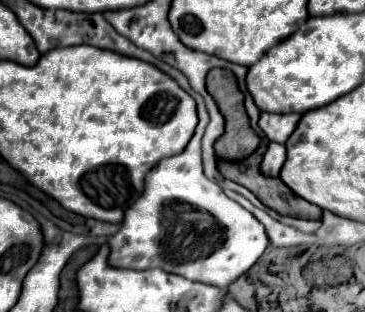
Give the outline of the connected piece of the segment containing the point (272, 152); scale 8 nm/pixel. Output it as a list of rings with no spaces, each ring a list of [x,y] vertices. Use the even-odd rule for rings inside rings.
[[[270,143],[262,161],[262,173],[268,177],[278,177],[286,161],[286,147],[280,143]]]

